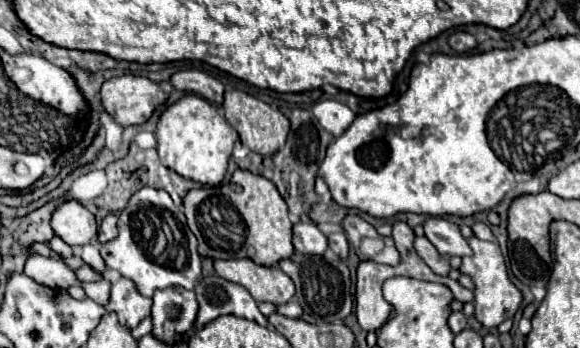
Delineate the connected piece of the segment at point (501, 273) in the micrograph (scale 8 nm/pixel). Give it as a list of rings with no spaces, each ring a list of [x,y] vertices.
[[[469,238],[467,240],[473,254],[471,256],[463,256],[463,262],[461,262],[461,268],[459,272],[469,276],[475,284],[473,288],[473,294],[475,294],[475,318],[485,326],[485,328],[497,328],[501,322],[509,320],[515,316],[517,308],[521,306],[521,292],[515,288],[515,284],[509,280],[507,276],[507,268],[505,268],[505,260],[503,260],[503,254],[497,246],[497,242],[485,242],[485,240],[479,240],[479,238]]]

